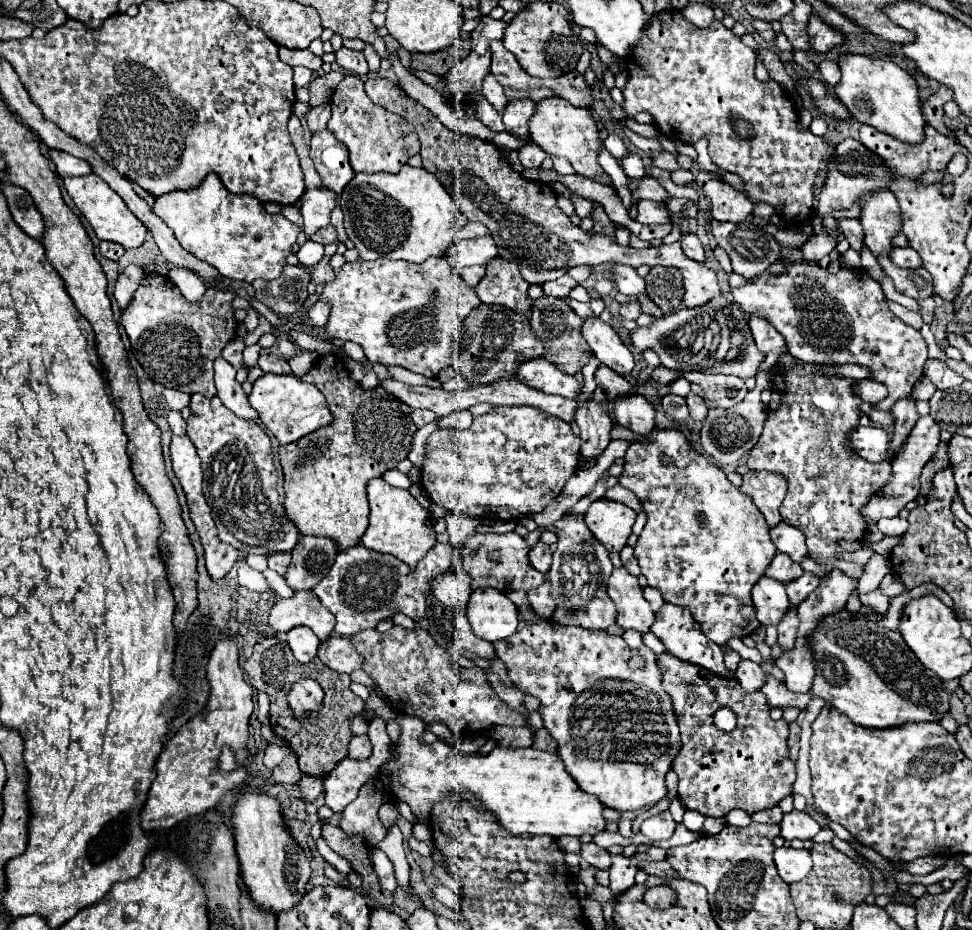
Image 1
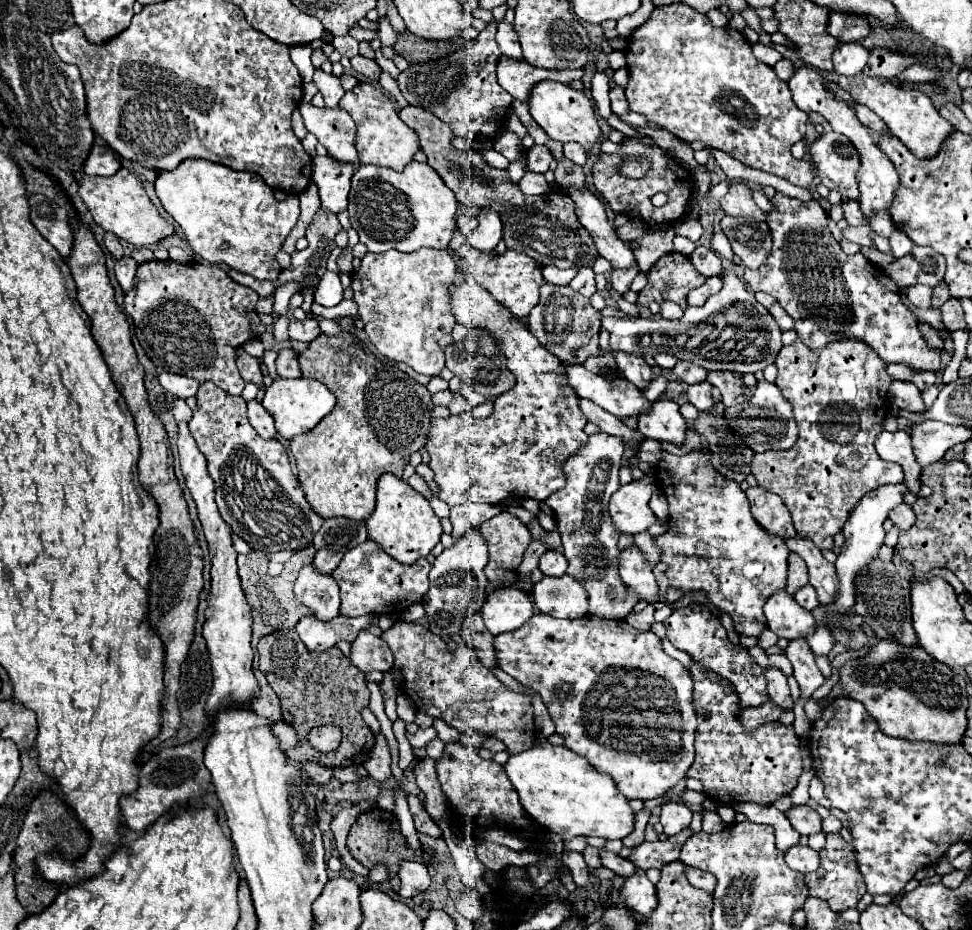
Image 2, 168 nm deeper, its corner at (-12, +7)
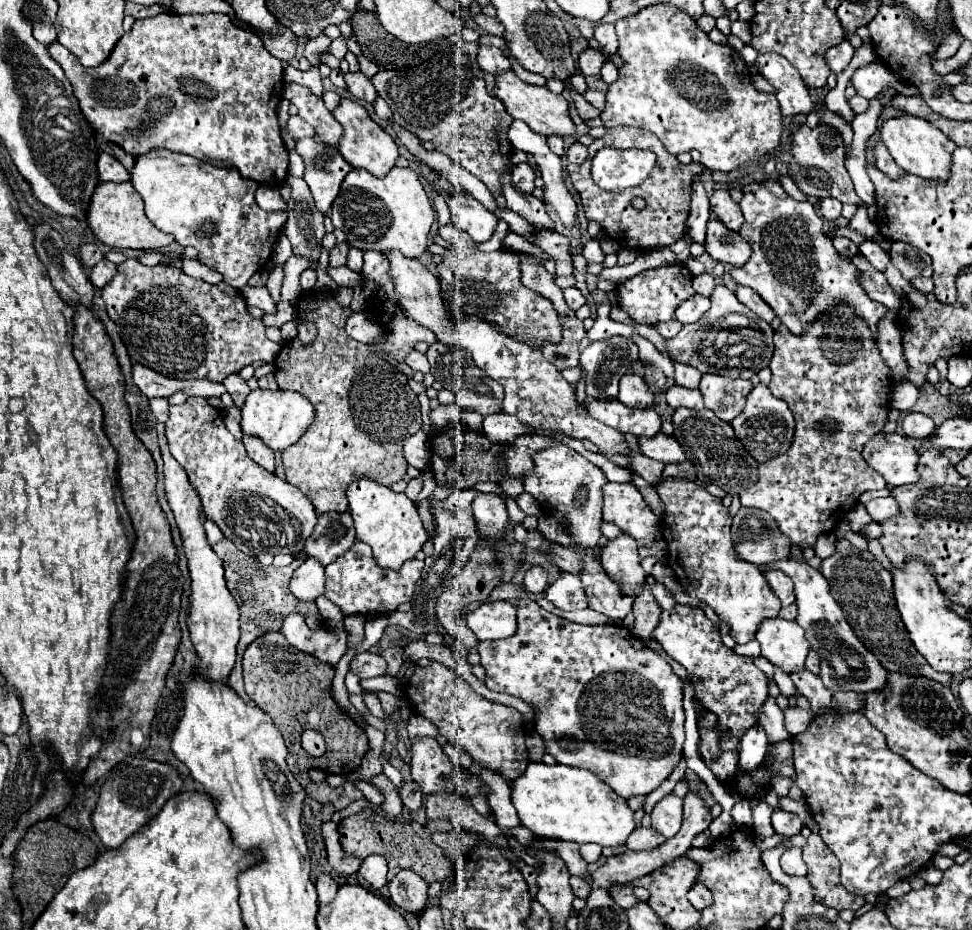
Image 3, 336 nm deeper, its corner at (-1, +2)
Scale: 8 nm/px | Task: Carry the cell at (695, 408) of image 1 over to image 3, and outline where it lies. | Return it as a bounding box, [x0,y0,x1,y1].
[665,386,703,410]

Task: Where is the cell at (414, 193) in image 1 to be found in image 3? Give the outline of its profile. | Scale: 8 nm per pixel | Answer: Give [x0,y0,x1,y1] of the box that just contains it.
[329,166,435,258]

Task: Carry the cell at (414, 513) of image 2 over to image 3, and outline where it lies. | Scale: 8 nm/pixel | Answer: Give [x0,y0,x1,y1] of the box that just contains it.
[347,478,427,570]

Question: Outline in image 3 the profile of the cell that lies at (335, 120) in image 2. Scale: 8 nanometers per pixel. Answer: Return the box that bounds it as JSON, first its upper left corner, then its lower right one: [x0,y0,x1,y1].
[283,84,343,146]

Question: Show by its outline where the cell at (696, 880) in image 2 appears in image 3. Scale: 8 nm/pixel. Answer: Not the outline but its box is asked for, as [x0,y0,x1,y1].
[687,882,713,910]

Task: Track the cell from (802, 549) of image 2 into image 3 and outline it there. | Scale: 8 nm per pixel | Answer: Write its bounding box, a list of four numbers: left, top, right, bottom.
[759,558,889,694]

